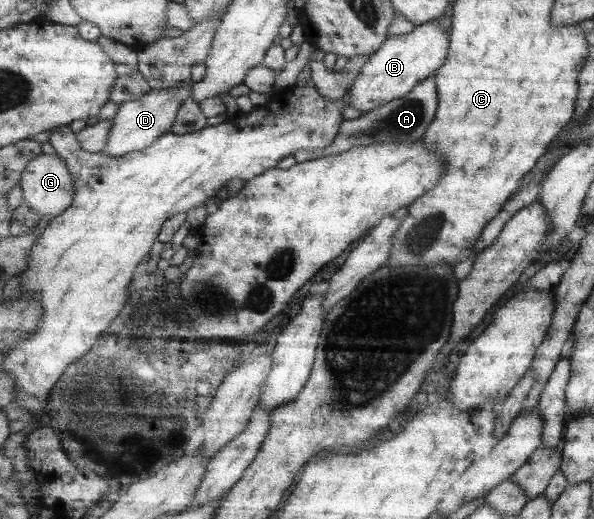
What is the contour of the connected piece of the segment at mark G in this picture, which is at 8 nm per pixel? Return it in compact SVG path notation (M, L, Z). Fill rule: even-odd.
M44 155L34 158L22 175L23 200L40 216L59 217L73 204L76 195L75 179L67 161L61 156Z

